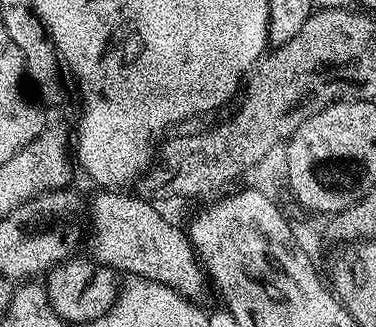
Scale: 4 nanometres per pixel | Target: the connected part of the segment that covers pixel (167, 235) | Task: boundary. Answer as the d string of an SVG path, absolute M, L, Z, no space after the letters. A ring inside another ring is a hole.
M101 190L98 196L88 201L87 224L93 227L93 252L92 259L98 264L107 264L118 273L130 272L130 277L143 280L154 280L165 284L169 288L175 288L186 298L197 298L197 295L207 288L207 275L200 260L197 259L197 252L193 249L192 242L188 235L181 232L156 208L156 203L142 198L140 195L128 196L125 190Z

